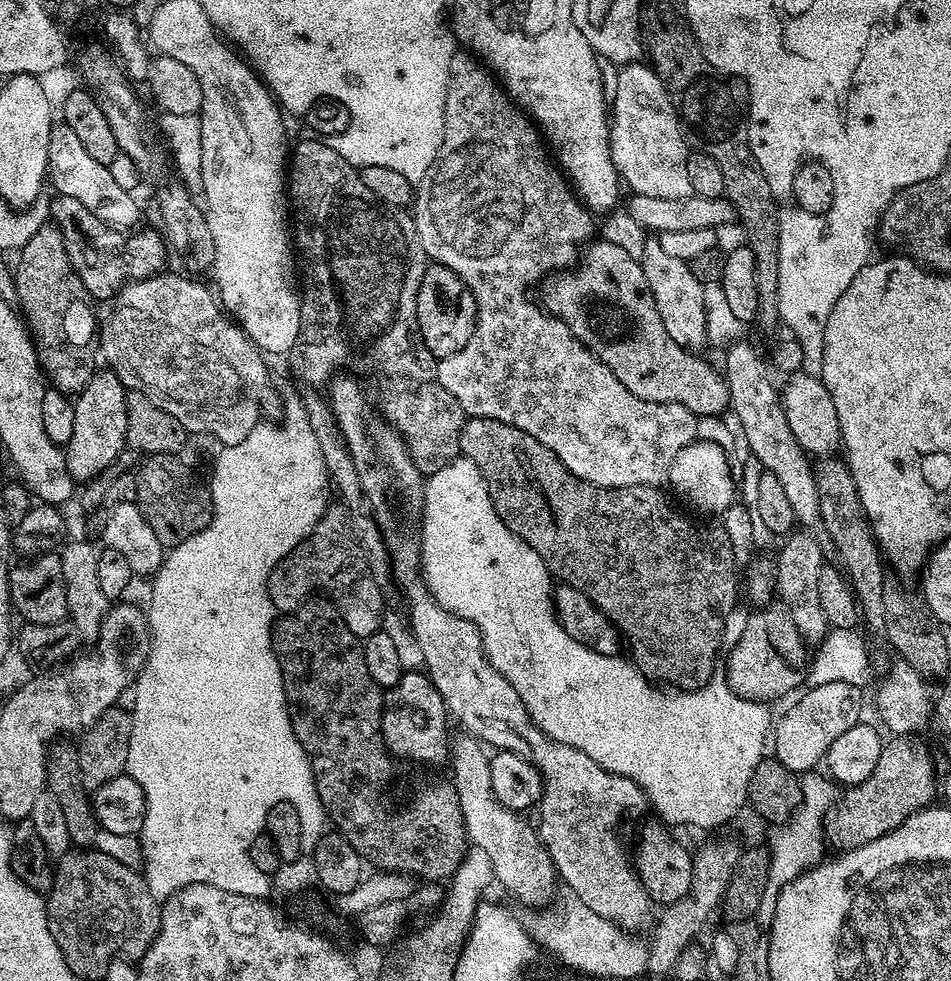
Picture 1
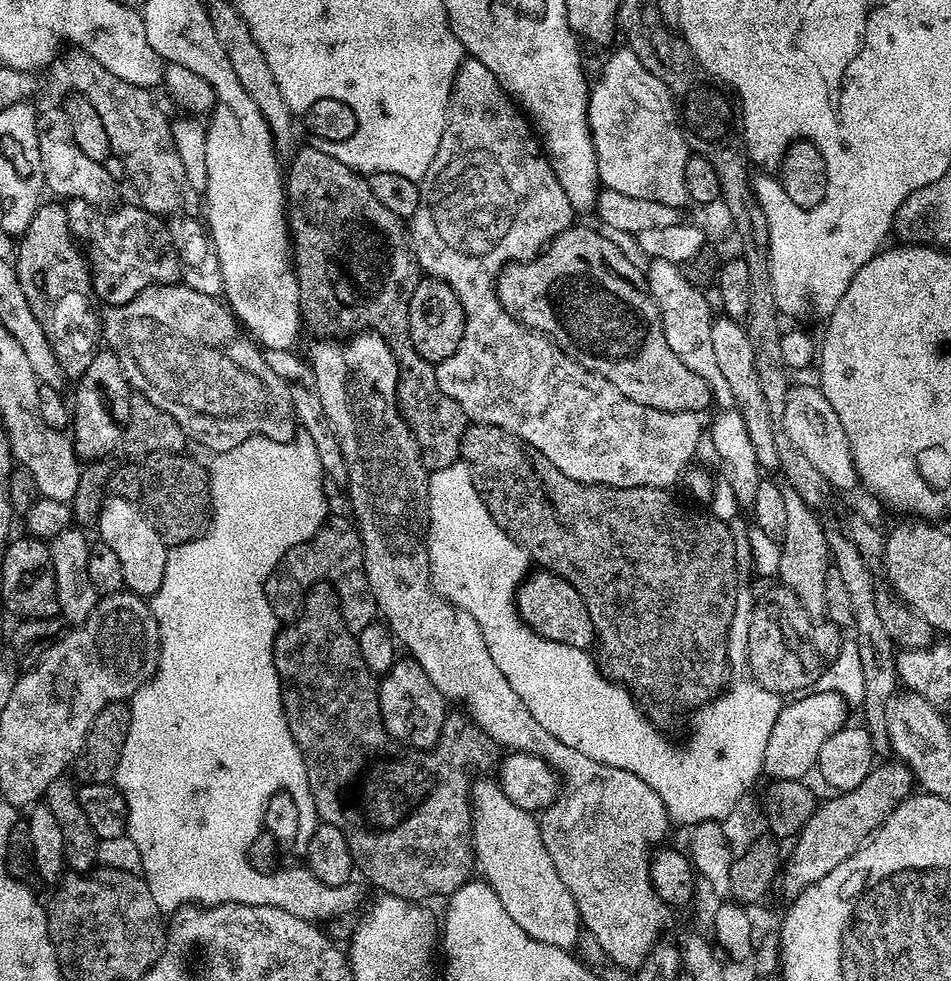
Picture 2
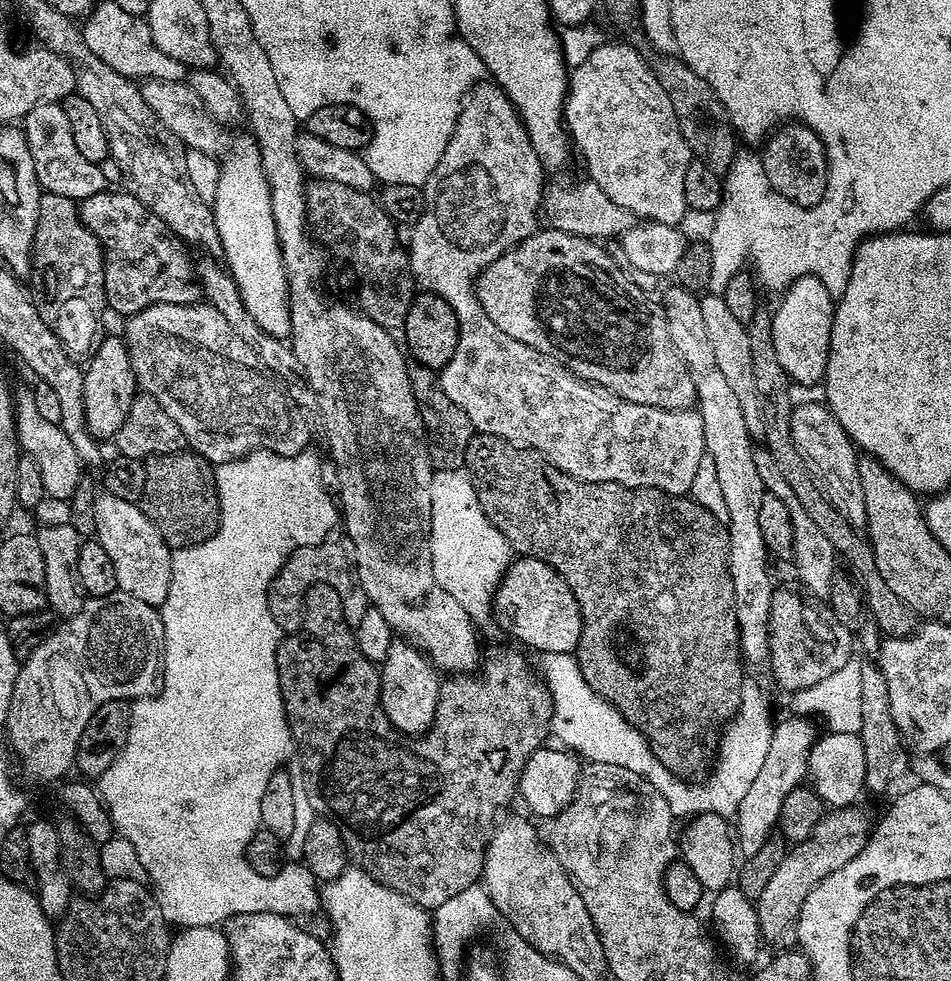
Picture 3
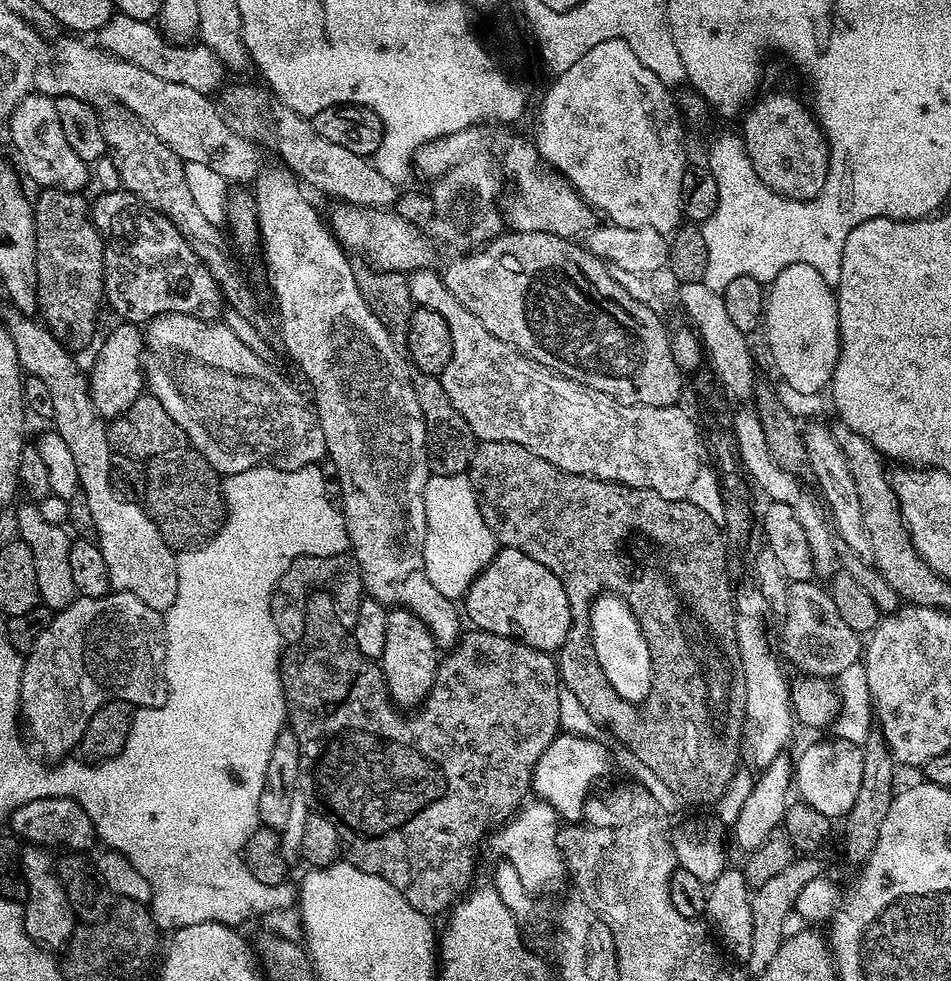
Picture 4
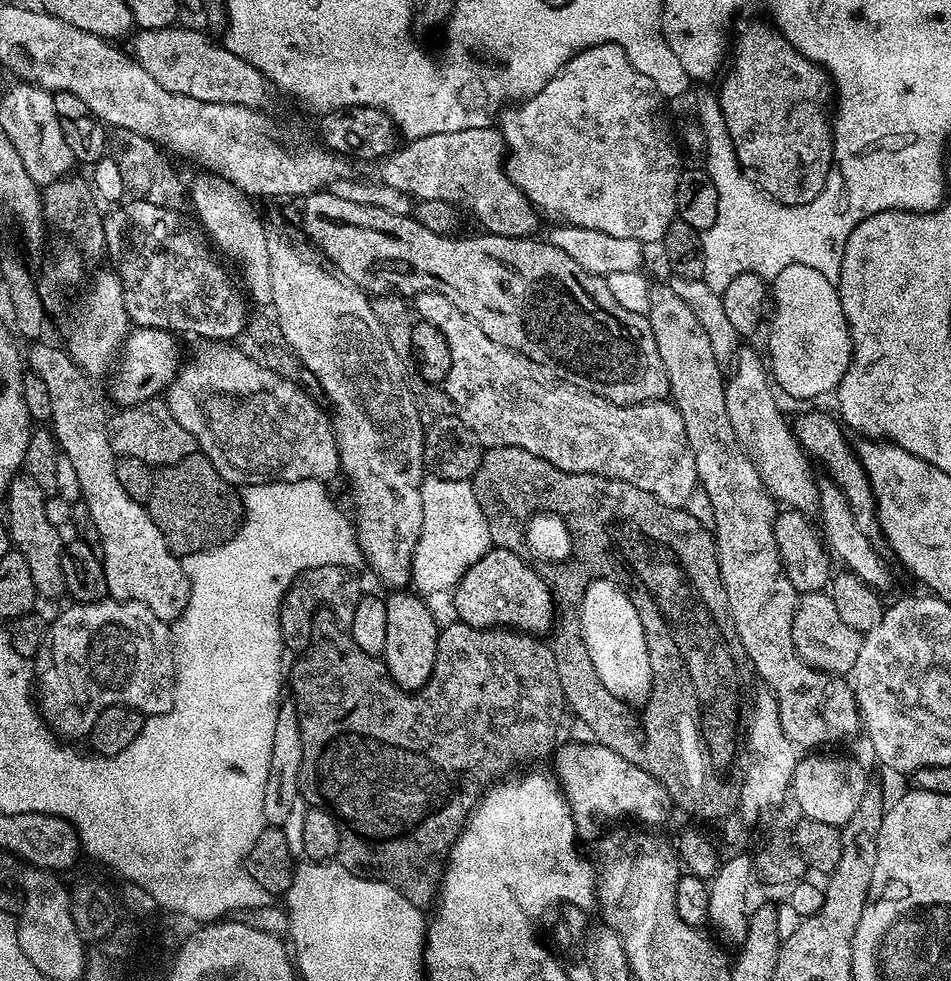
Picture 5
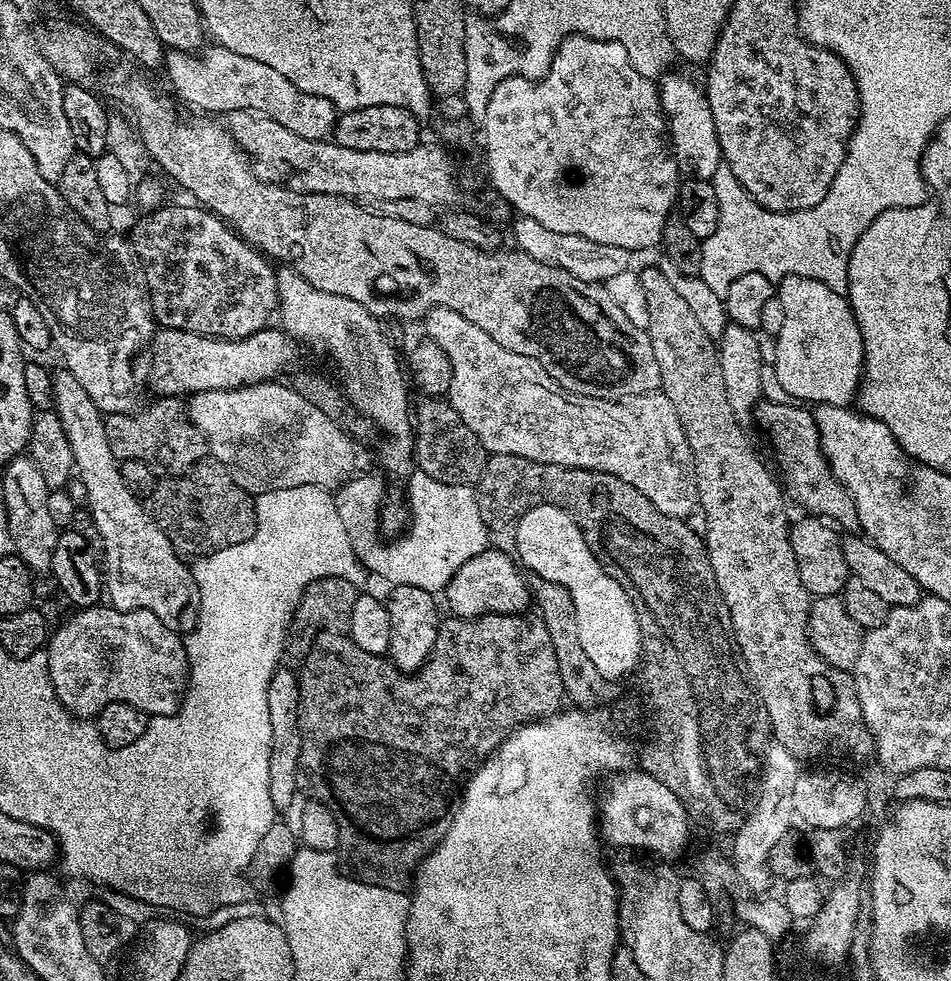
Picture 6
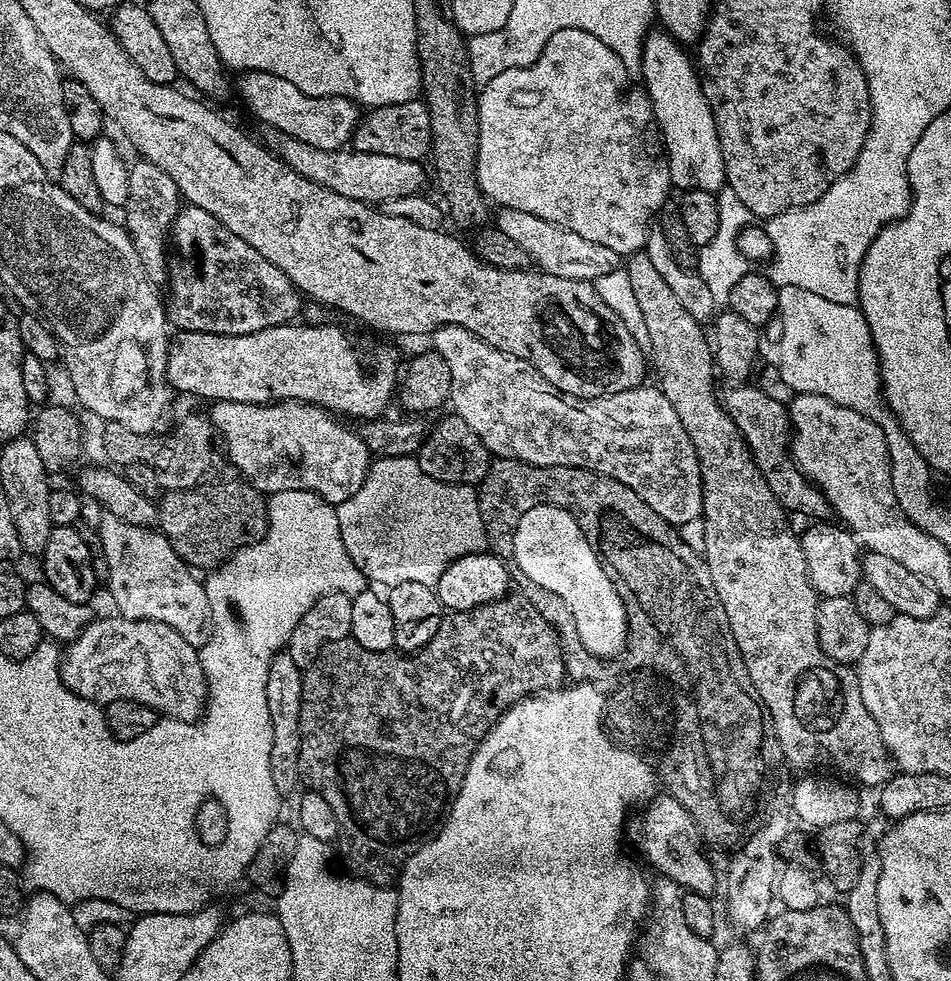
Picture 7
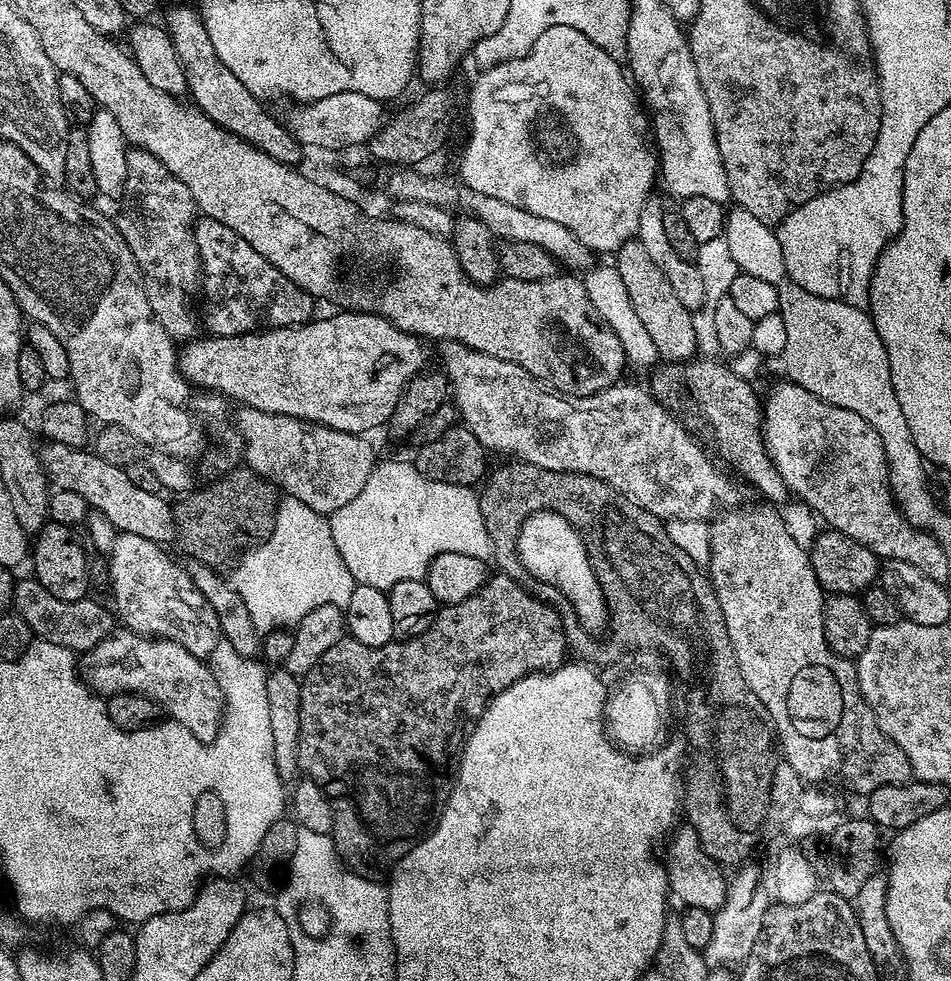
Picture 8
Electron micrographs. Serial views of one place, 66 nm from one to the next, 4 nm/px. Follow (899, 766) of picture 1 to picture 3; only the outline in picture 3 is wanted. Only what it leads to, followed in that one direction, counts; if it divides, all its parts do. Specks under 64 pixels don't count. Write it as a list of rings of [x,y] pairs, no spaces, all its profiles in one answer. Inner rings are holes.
[[[833,807],[831,810],[825,811],[814,826],[810,838],[795,841],[785,851],[782,863],[778,865],[778,870],[774,870],[770,883],[762,889],[762,894],[755,897],[754,900],[758,922],[760,923],[760,935],[765,941],[778,939],[787,928],[789,931],[804,911],[806,894],[810,894],[810,890],[814,890],[814,886],[818,886],[822,882],[822,878],[834,874],[834,870],[842,870],[842,866],[846,866],[846,862],[854,859],[868,845],[870,823],[868,824],[867,814],[858,807]]]

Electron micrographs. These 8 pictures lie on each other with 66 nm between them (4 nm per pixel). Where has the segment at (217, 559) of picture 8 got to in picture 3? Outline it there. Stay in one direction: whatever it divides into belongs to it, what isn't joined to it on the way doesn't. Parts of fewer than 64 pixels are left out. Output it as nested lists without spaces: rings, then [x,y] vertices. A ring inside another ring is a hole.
[[[185,450],[147,456],[144,469],[146,490],[140,504],[146,518],[150,518],[169,548],[192,548],[216,533],[220,526],[220,499],[216,489],[216,469],[212,463],[197,452]]]

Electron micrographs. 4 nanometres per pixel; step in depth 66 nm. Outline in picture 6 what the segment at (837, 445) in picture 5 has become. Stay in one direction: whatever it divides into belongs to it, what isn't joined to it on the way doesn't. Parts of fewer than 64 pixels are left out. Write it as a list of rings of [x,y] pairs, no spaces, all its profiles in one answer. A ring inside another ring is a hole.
[[[761,399],[754,409],[754,424],[768,435],[772,452],[784,471],[782,487],[789,497],[805,504],[811,515],[837,522],[844,516],[846,493],[844,487],[832,476],[832,468],[820,451],[820,435],[816,429],[816,417],[807,407],[796,402],[779,404],[776,400]]]

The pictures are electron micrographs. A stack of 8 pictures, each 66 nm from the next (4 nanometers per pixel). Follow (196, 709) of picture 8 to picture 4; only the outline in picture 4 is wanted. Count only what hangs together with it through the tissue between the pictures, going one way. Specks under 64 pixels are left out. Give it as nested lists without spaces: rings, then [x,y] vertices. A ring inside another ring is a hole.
[[[113,590],[102,598],[80,596],[70,606],[66,606],[62,611],[53,615],[52,620],[46,626],[46,630],[42,630],[42,634],[38,634],[38,642],[34,642],[34,646],[24,656],[22,686],[20,687],[20,719],[30,740],[30,735],[32,735],[33,741],[31,740],[31,743],[33,745],[36,743],[45,752],[45,754],[43,753],[45,757],[64,758],[71,753],[68,752],[71,748],[73,751],[79,745],[82,734],[86,734],[86,726],[90,726],[90,718],[94,718],[94,714],[98,714],[98,710],[102,705],[108,704],[112,700],[125,700],[125,702],[140,710],[160,708],[168,701],[169,687],[169,681],[164,674],[164,621],[161,613],[155,612],[153,608],[146,606],[146,602],[134,598],[134,594],[129,592]]]

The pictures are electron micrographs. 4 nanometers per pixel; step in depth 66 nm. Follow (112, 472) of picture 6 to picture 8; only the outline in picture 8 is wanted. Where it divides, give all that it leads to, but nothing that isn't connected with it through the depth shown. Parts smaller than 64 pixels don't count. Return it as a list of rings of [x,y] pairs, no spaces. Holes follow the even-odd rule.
[[[138,534],[117,535],[108,565],[112,596],[116,599],[115,615],[127,631],[173,640],[190,650],[190,654],[211,657],[222,640],[219,620],[187,571],[179,568],[164,552],[167,551],[161,545],[138,538]]]

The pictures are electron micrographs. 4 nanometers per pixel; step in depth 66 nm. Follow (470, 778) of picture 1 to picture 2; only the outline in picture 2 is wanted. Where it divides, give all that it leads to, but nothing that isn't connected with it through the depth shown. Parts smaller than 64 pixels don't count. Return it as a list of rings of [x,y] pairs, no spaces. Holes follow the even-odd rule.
[[[473,779],[472,851],[478,872],[491,886],[510,917],[538,942],[575,949],[580,940],[582,921],[574,894],[558,878],[558,870],[542,842],[537,817],[510,801],[495,779]]]

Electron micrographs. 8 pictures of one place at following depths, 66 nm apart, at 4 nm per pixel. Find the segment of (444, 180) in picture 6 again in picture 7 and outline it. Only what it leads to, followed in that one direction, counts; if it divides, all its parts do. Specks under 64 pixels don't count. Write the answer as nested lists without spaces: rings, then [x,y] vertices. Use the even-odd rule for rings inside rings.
[[[268,128],[262,137],[268,151],[285,160],[295,172],[310,178],[310,182],[318,182],[346,198],[362,200],[365,204],[379,205],[381,200],[415,196],[424,184],[424,164],[419,160],[406,158],[390,158],[387,154],[366,154],[355,150],[327,152],[314,146],[306,146],[306,142],[298,142],[298,138],[290,138],[277,128]]]

